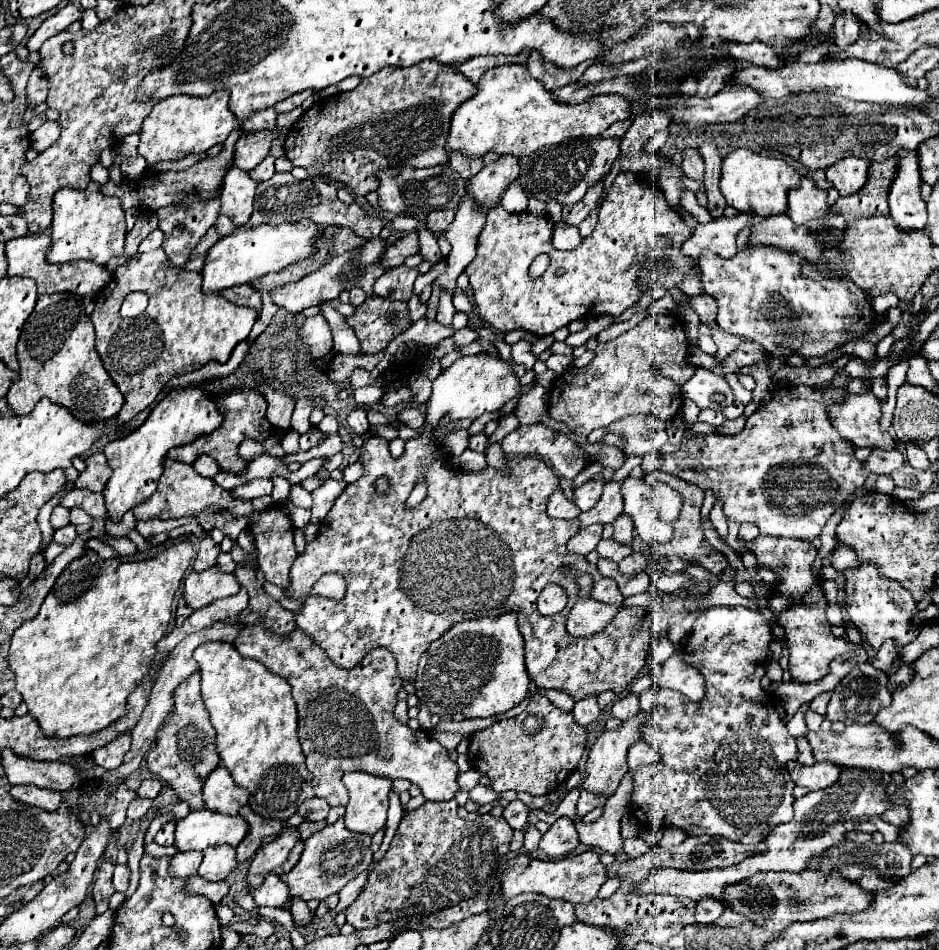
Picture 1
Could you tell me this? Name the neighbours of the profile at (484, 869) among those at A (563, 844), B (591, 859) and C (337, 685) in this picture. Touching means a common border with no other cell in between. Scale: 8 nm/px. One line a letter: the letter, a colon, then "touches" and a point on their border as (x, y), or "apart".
A: apart
B: touches (503, 869)
C: touches (441, 801)

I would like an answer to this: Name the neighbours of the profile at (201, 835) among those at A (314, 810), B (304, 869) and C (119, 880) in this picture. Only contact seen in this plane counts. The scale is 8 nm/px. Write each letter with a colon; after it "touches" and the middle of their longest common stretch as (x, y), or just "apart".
A: apart
B: apart
C: apart

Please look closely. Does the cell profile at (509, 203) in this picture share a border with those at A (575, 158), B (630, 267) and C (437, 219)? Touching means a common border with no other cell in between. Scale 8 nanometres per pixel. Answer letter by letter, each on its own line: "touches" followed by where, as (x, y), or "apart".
A: touches (523, 187)
B: touches (510, 211)
C: apart

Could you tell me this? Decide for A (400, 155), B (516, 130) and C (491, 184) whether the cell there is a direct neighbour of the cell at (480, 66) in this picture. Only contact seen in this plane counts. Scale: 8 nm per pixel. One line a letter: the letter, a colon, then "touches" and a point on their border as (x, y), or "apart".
A: touches (465, 76)
B: touches (495, 66)
C: apart

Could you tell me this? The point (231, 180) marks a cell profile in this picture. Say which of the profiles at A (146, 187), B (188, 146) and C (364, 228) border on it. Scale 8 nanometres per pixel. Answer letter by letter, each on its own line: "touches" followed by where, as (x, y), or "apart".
A: touches (223, 178)
B: apart
C: touches (253, 203)

